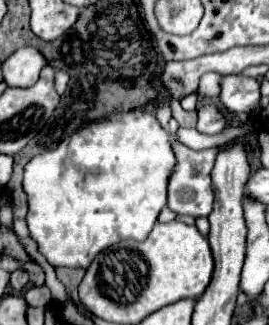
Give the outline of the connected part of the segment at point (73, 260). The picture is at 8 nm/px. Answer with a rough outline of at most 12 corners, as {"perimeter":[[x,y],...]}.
{"perimeter":[[146,109],[80,127],[24,167],[54,267],[144,241],[176,167]]}

